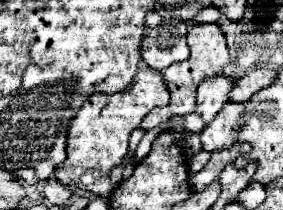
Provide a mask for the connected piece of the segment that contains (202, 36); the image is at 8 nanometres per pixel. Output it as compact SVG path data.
M192 23L190 31L188 31L188 47L190 47L190 57L186 61L182 61L180 65L170 65L164 71L164 81L170 89L170 103L166 107L156 107L152 109L144 121L142 121L142 129L154 129L160 123L166 123L172 115L188 115L196 109L196 89L200 85L200 81L204 77L210 75L218 75L222 73L222 69L228 65L230 55L228 55L228 45L226 45L226 33L222 31L222 27L218 23Z

